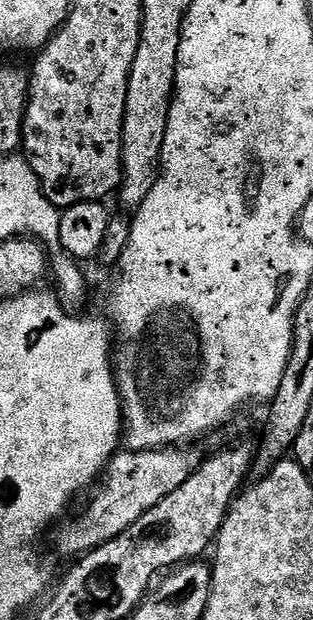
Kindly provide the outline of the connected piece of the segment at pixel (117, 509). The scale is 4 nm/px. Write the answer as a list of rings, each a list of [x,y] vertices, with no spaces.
[[[171,447],[144,451],[131,449],[115,453],[114,458],[106,464],[101,478],[102,490],[87,503],[86,510],[75,521],[57,526],[59,529],[54,537],[54,545],[59,555],[69,559],[81,558],[128,531],[136,519],[152,511],[156,503],[172,495],[176,487],[184,484],[197,471],[200,457],[188,450],[186,447]]]

